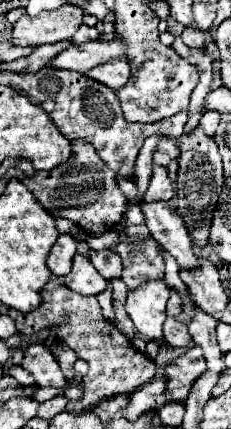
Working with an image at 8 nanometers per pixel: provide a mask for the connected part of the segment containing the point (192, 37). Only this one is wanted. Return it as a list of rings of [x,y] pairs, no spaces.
[[[193,26],[185,28],[183,34],[181,34],[181,38],[183,38],[183,42],[185,42],[187,46],[191,46],[191,48],[203,48],[203,46],[205,46],[205,34],[203,34],[201,30],[193,28]]]

